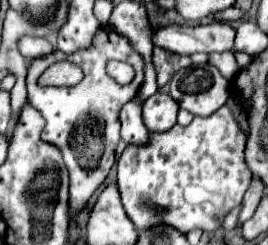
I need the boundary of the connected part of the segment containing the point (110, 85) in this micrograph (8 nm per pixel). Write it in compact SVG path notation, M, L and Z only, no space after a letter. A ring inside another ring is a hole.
M101 26L89 48L77 50L75 54L63 54L55 50L53 54L33 58L27 62L27 102L41 112L45 118L45 126L41 130L41 140L57 146L61 150L63 162L69 170L71 178L71 212L79 212L85 208L91 200L91 194L105 182L111 166L115 164L115 148L119 142L119 112L121 108L137 94L141 82L143 82L143 56L131 46L127 36L115 32L111 26ZM69 60L83 68L85 78L77 86L69 88L41 88L37 86L37 78L45 68L49 68L53 62ZM109 60L121 60L135 68L135 78L131 84L121 86L113 78L107 76L105 64Z

